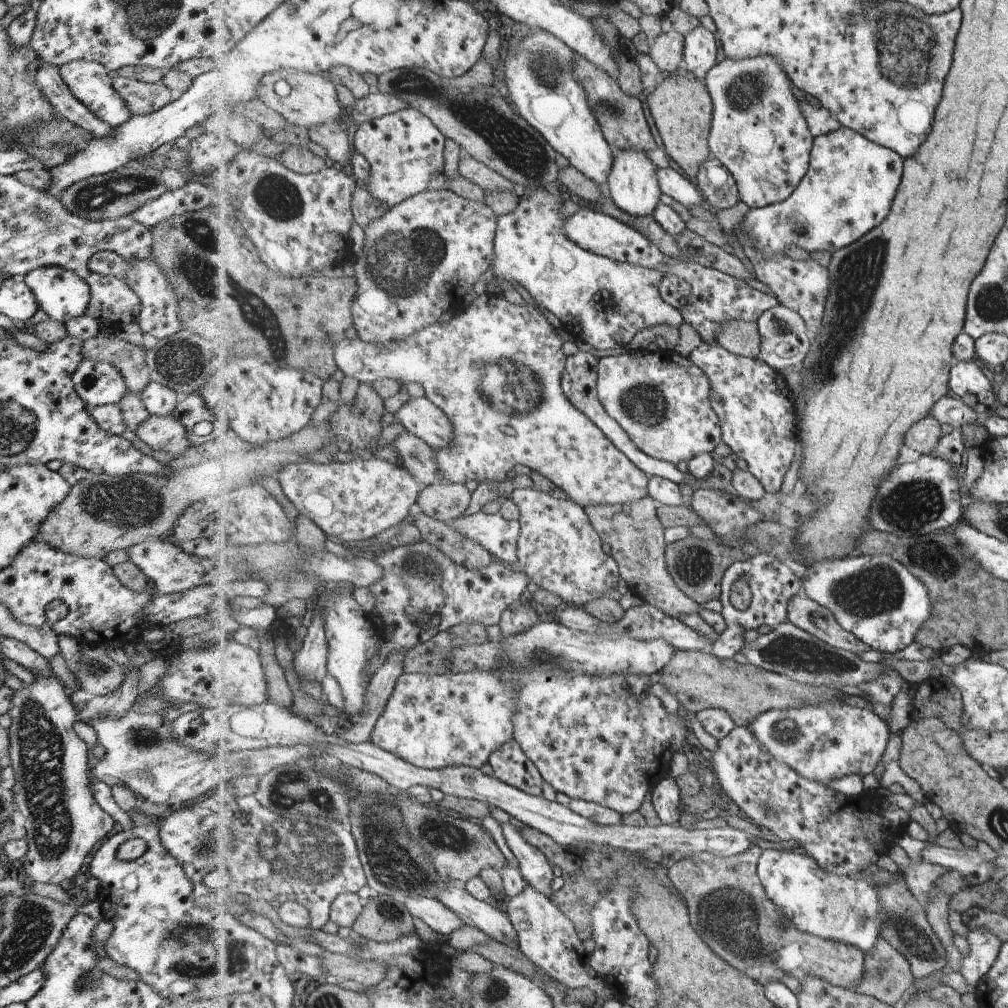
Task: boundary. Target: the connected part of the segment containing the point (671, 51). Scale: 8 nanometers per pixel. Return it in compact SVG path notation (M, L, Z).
M662 32L650 46L649 55L662 71L674 72L684 66L685 37L680 32Z

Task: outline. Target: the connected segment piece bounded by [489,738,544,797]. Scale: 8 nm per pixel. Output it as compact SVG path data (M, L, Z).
M511 739L493 752L489 763L495 776L504 783L538 797L543 794L543 775L517 739Z

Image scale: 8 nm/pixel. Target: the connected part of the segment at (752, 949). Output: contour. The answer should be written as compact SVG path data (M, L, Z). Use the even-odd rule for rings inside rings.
M757 845L746 853L730 857L698 852L670 865L667 876L686 899L693 928L721 958L763 986L777 979L777 962L819 962L813 966L816 976L854 990L865 972L864 950L843 941L802 932L791 924L790 918L782 914L780 906L767 894L760 879L758 865L763 853Z

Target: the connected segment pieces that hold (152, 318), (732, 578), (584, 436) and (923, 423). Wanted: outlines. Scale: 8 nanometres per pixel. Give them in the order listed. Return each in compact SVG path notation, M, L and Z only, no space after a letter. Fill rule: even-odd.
M99 251L89 257L87 268L92 273L109 275L125 281L126 285L138 296L140 311L135 321L137 321L142 334L148 332L153 338L161 340L182 329L179 322L176 296L171 288L171 284L166 281L160 266L153 258L148 257L142 261L129 263L114 252Z
M760 552L745 561L737 561L725 573L722 582L722 595L719 598L723 606L721 614L726 622L726 629L719 635L710 651L723 660L732 659L737 652L742 652L744 649L747 630L757 630L763 624L774 629L787 621L789 601L801 592L801 588L804 588L801 578L783 564L776 555ZM737 580L745 580L751 590L750 605L745 610L735 608L731 601L731 590Z
M484 292L476 299L470 302L467 308L460 310L459 316L451 318L447 323L435 323L428 326L425 330L413 337L406 338L405 340L394 341L393 343L384 343L378 345L377 343L368 343L361 339L351 339L343 337L339 344L335 345L334 355L338 368L347 377L355 377L362 383L374 383L380 381L382 378L390 378L396 381L409 383L419 383L425 390L425 396L432 400L439 408L442 408L447 416L451 419L454 426L454 433L456 438L451 447L446 447L443 450L435 451L435 460L438 462L441 474L446 476L448 482L451 483L464 483L467 480L476 480L480 482L497 481L503 479L503 474L513 469L513 466L521 464L521 466L528 466L531 470L537 471L539 474L548 478L555 486L560 488L573 502L580 504L587 510L590 506L597 505L627 505L638 503L648 494L647 473L642 471L613 441L597 426L593 419L590 419L585 413L581 412L564 393L562 386L562 378L566 369L566 362L568 356L563 352L563 340L557 338L555 329L549 323L549 320L531 304L515 305L508 302L503 296L497 294L488 294Z
M929 415L923 417L908 430L905 435L905 444L921 455L931 455L942 436L941 423L935 417Z

